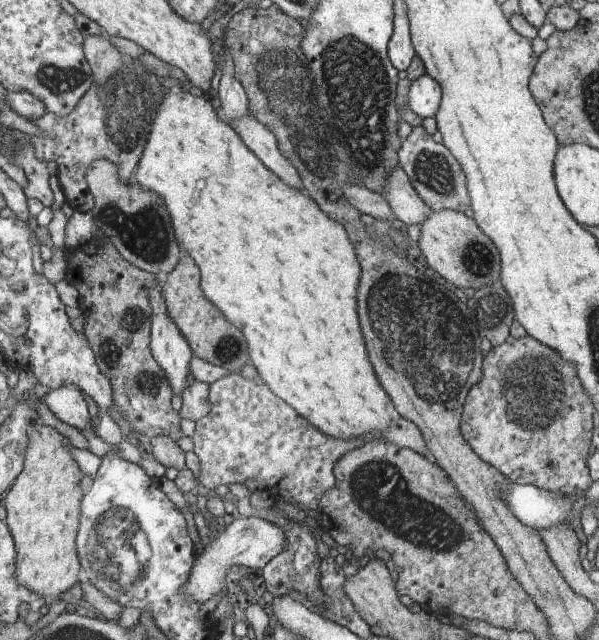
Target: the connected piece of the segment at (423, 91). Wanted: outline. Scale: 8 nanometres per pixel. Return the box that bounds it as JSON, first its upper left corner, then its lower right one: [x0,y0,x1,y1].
[408,76,442,118]

